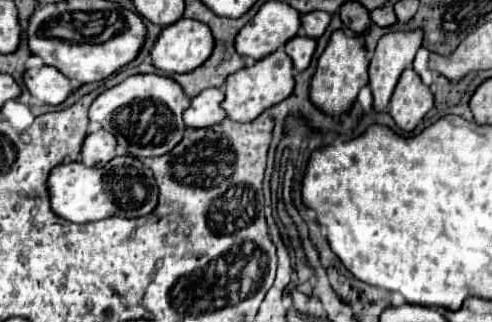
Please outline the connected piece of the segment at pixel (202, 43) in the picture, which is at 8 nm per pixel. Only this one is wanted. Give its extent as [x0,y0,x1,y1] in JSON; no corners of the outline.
[150,18,214,72]

